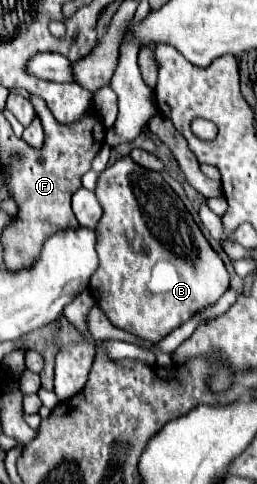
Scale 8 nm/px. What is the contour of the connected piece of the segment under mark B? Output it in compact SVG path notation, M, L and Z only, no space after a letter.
M121 158L117 160L113 166L107 166L103 172L101 172L101 178L97 182L97 190L95 190L95 196L99 200L99 204L103 206L103 218L97 226L97 236L101 236L101 240L97 242L97 254L99 254L99 268L97 272L93 274L91 278L91 294L97 302L97 306L103 310L103 314L109 318L109 322L115 326L115 328L121 328L125 332L131 332L135 336L157 336L157 338L165 338L173 328L179 328L181 324L185 324L185 320L189 320L195 312L199 312L201 308L205 306L211 306L215 304L223 294L225 290L229 288L229 274L227 274L227 268L221 260L221 256L211 248L211 244L207 242L207 238L201 234L199 226L195 224L195 220L191 218L191 214L187 212L185 204L181 202L181 198L171 190L171 186L163 180L163 176L159 172L153 172L153 170L145 170L141 168L139 164L133 162L133 158Z

